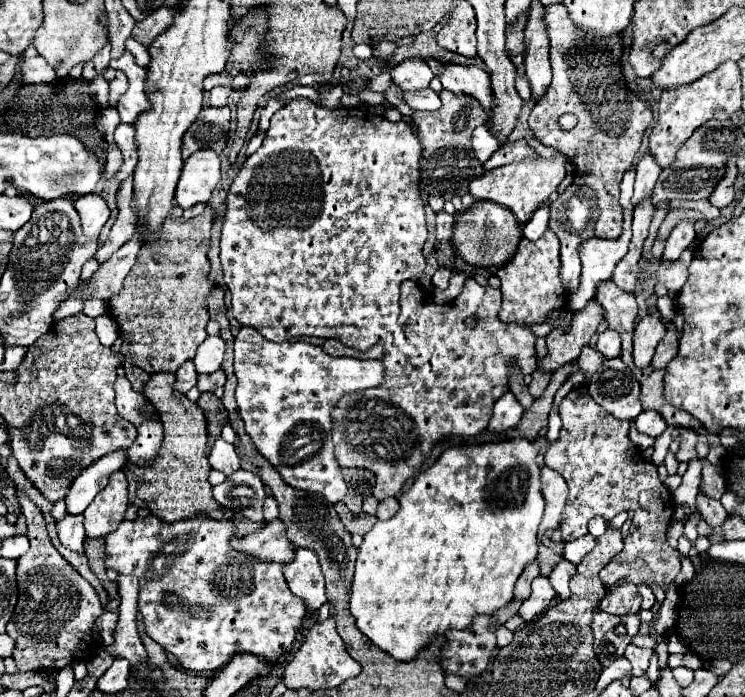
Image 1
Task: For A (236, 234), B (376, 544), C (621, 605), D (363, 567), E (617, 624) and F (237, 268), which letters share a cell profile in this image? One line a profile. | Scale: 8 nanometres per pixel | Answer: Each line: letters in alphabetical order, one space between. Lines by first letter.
A F
B D
C
E

